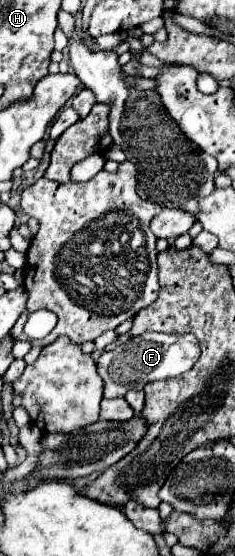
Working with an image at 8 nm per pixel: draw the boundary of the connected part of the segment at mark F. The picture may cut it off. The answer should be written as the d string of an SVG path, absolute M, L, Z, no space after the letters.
M144 333L116 345L112 351L104 351L98 359L98 373L104 379L104 397L122 397L132 389L142 389L146 383L178 377L192 369L200 357L198 339L194 335L168 335L168 333Z

